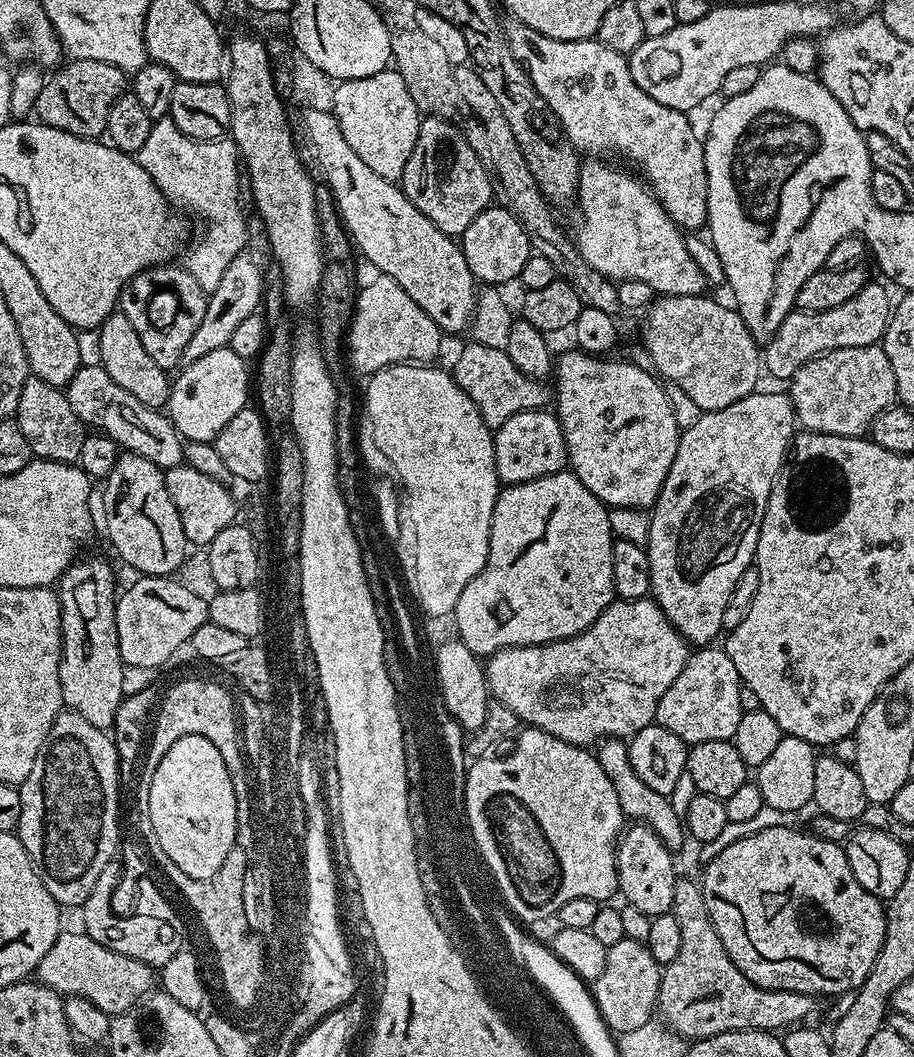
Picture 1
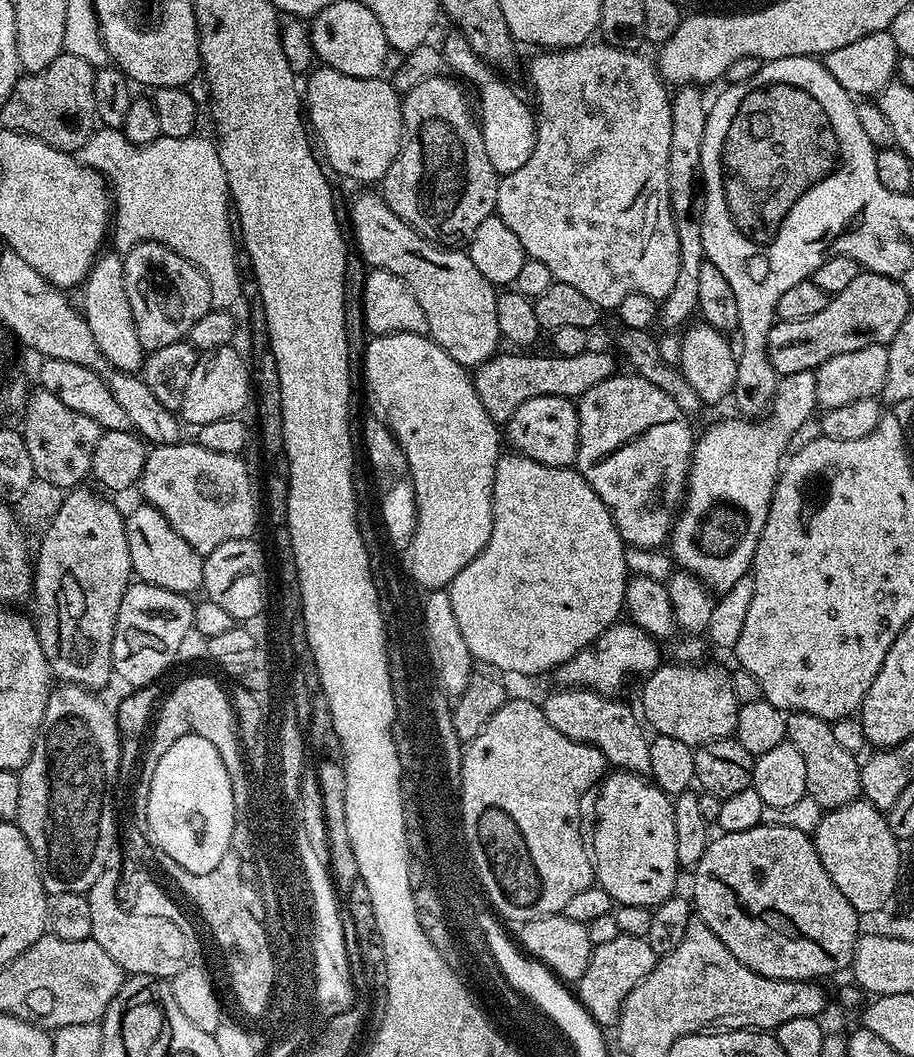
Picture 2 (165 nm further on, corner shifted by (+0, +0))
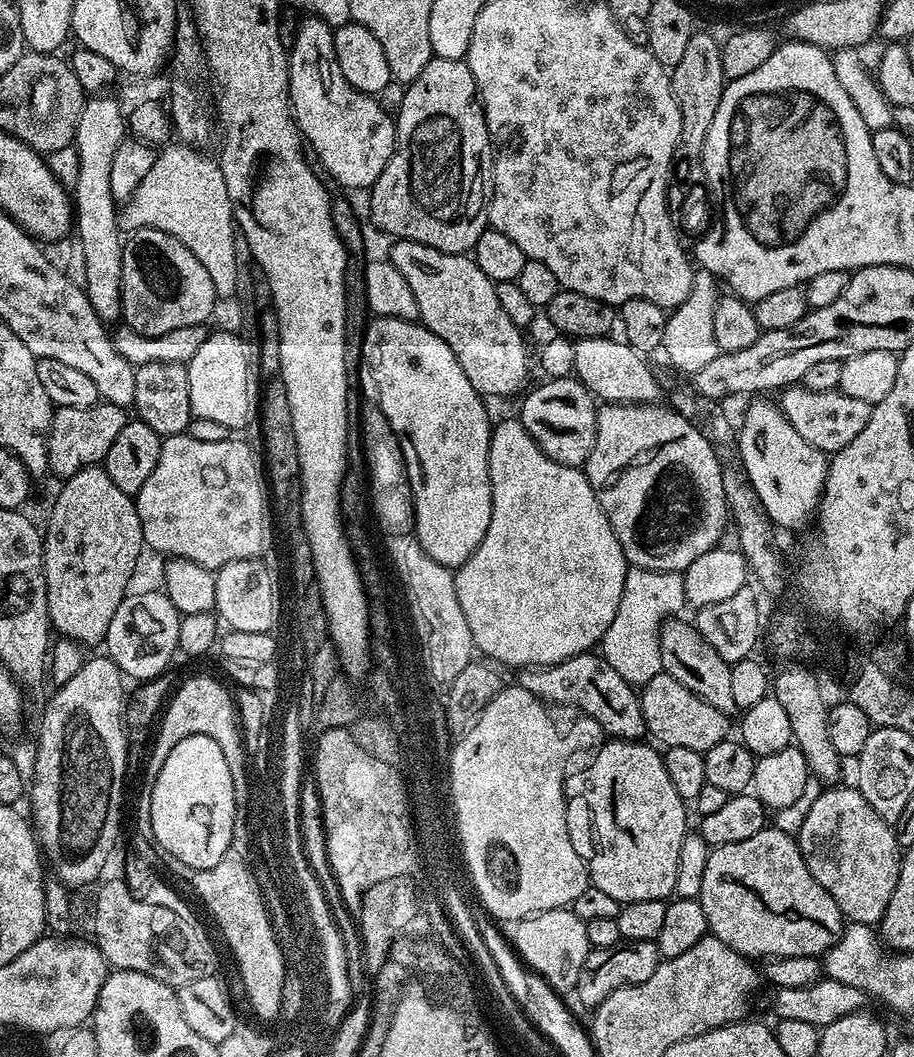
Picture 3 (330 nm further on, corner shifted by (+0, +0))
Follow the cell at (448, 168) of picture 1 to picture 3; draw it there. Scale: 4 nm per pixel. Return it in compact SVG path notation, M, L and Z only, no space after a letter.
M435 57L414 78L412 83L403 89L404 97L400 100L400 113L395 113L396 122L396 149L382 174L370 189L372 197L368 200L368 212L372 215L372 220L384 232L389 232L396 240L413 240L419 244L430 246L439 252L454 252L457 254L468 254L473 251L482 238L482 234L489 227L488 222L488 201L492 194L492 170L494 167L494 155L492 156L492 136L490 125L484 116L483 107L478 99L474 74L470 74L470 66L467 59L451 60L450 58Z

